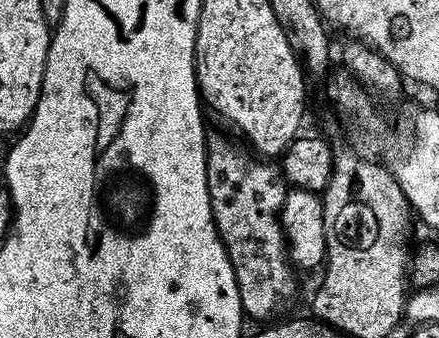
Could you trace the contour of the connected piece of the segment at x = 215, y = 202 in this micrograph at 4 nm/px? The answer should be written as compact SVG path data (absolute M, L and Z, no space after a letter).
M207 133L207 186L209 203L221 243L231 260L233 275L237 279L237 291L241 295L241 307L248 318L267 321L278 318L283 308L295 297L295 273L287 256L287 237L279 222L281 207L289 188L282 168L270 160L256 155L242 140L234 141L223 133Z

